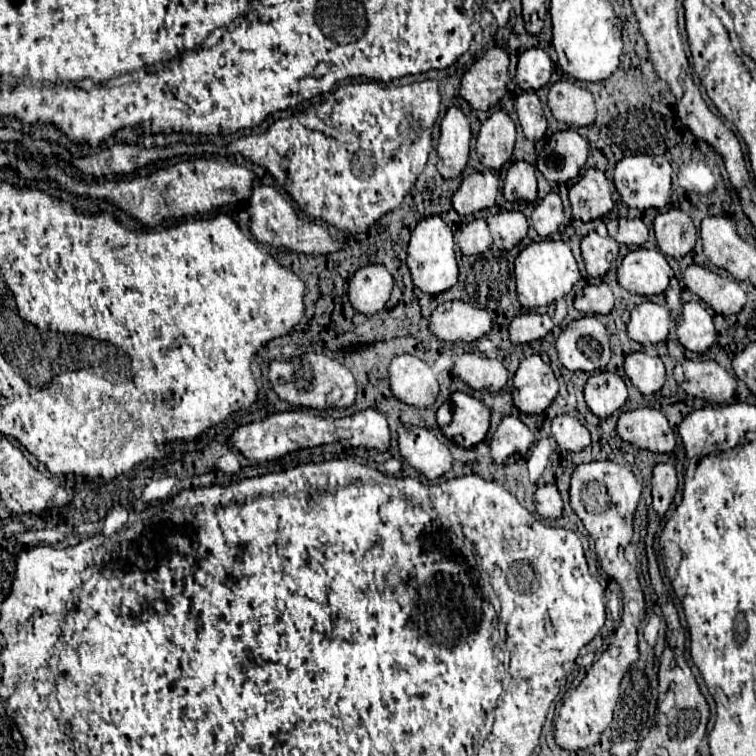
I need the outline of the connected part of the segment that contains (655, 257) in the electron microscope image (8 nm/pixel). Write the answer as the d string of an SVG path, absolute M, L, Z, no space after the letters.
M656 249L630 251L618 267L618 283L636 295L660 295L670 283L672 267Z

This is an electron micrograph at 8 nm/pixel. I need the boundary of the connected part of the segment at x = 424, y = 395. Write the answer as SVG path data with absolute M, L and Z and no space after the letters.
M398 355L392 359L390 387L396 399L418 409L430 407L440 393L438 381L428 363L412 355Z

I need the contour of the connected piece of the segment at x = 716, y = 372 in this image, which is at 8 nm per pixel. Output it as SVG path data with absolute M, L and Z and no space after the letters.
M684 361L676 365L674 377L678 385L692 397L708 403L730 403L738 381L716 361Z

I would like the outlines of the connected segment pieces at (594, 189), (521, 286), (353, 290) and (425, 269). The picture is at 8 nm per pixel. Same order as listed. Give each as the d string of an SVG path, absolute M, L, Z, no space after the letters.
M586 169L582 179L570 189L570 205L576 219L594 221L612 211L612 191L608 179L598 169Z
M540 241L528 245L518 257L516 257L516 293L518 301L528 309L538 309L552 305L556 299L568 295L572 287L580 281L580 269L578 263L570 251L570 247L564 241Z
M384 265L360 267L350 279L350 303L364 315L374 315L390 299L394 279Z
M428 217L422 219L410 239L408 247L408 267L414 279L414 285L428 295L438 295L442 291L448 291L458 283L458 263L454 255L454 239L450 227L440 217Z

